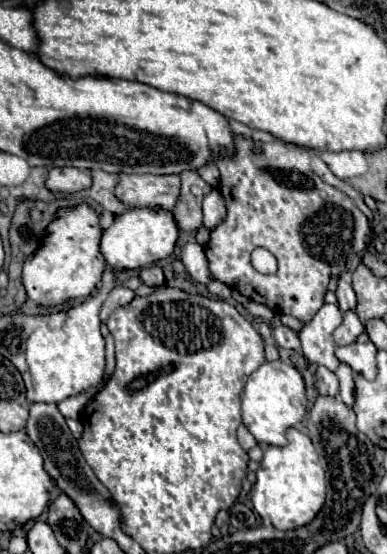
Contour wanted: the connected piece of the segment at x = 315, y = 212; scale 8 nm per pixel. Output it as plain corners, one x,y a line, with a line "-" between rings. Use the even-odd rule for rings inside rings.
234,133
234,153
228,155
226,151
220,151
214,159
220,169
218,191
226,203
226,217
210,231
204,253
212,279
256,303
264,303
272,311
286,313
302,323
308,323
308,319
312,319
324,303
330,277
354,271
360,265
360,255
366,251
370,223
366,217
352,217
352,213
360,213
352,199
348,195
334,197
334,193
342,191
328,187
328,183
324,183
318,175
312,175
304,163
296,163
296,159
292,159
292,151
294,147
288,147
282,141
258,141
250,135
-
254,247
264,247
278,259
278,271
274,275
262,275
252,267
250,253

